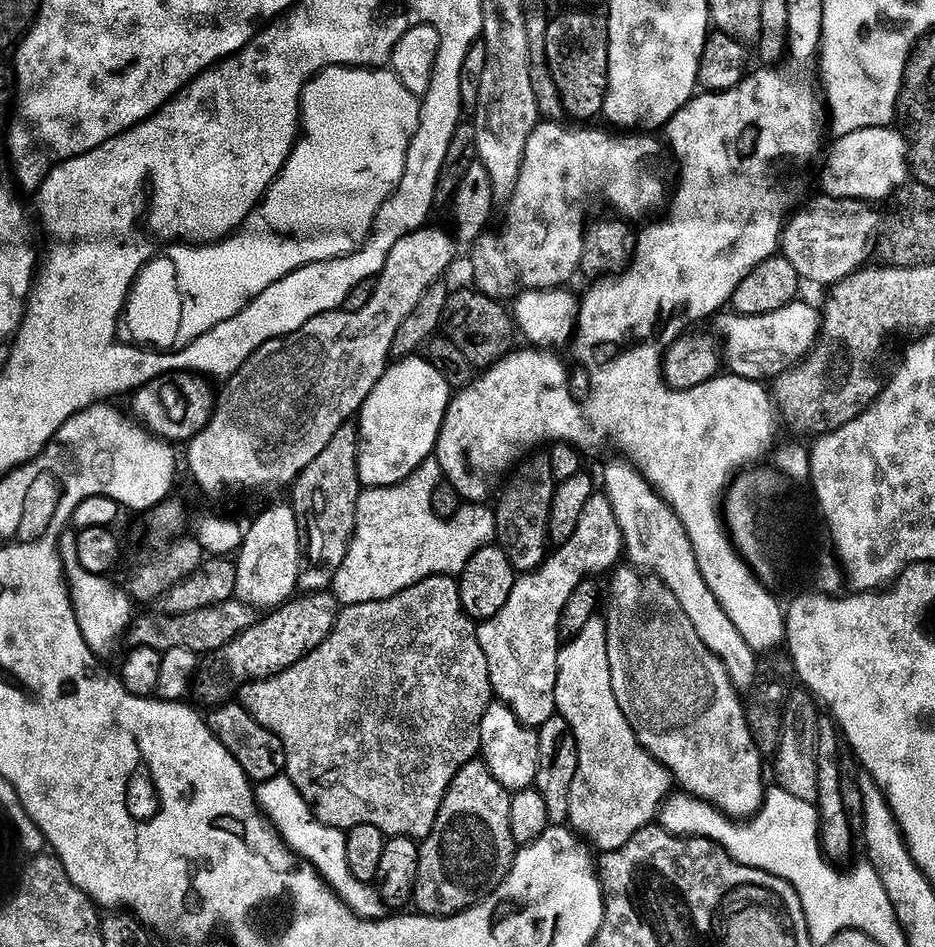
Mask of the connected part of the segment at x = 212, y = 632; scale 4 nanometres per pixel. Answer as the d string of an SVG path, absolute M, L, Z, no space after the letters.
M231 599L218 606L196 610L191 614L166 616L157 613L135 623L132 634L135 634L137 645L156 649L161 654L172 649L186 649L199 656L206 653L214 654L238 639L244 632L249 631L257 624L258 612L251 604L244 604L241 600Z

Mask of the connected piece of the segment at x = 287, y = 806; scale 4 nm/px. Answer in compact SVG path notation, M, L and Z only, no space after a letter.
M281 774L273 778L273 780L263 781L255 789L254 795L259 811L266 817L267 823L278 833L279 839L301 861L311 865L322 877L324 884L356 916L360 918L371 917L369 915L375 910L378 900L373 893L373 897L368 893L371 892L369 885L358 882L358 878L354 878L354 874L350 874L350 866L346 860L347 835L341 829L331 828L322 822L318 822L316 815L308 808L302 794L298 794L298 790L292 785L287 775Z

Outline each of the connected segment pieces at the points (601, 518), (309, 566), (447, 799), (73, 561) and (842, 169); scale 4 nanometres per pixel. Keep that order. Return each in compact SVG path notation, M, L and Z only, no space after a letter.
M594 494L586 504L582 522L578 522L578 530L574 530L572 537L549 555L543 567L531 574L521 575L510 594L510 602L502 606L498 615L483 621L477 627L476 633L482 646L482 654L486 654L486 662L490 666L493 693L512 708L517 718L529 728L539 730L551 716L557 715L556 683L558 682L558 658L562 647L560 619L566 602L570 602L570 594L574 594L578 582L600 574L596 572L604 572L607 568L614 567L616 559L622 556L623 552L624 535L618 526L618 518L614 514L612 504L607 495Z
M349 422L338 426L334 438L306 470L291 485L291 507L302 521L302 532L306 537L306 559L300 570L298 585L301 593L326 592L336 581L342 562L350 550L352 536L356 533L358 498L362 491L360 482L360 426Z
M483 759L471 760L456 773L454 782L449 786L440 807L434 830L420 844L418 862L418 882L414 904L426 916L447 918L456 916L479 904L484 897L498 887L508 877L512 861L518 851L518 845L510 834L510 802L512 797L507 788L503 788L494 778L494 774Z
M66 530L59 542L60 560L63 562L64 573L69 582L69 589L72 593L72 605L75 607L75 618L78 622L83 640L90 646L93 653L99 656L106 656L118 644L120 636L133 623L132 600L122 589L116 588L107 577L92 575L89 571L83 570L78 559L78 544L76 532Z
M889 126L843 133L828 156L823 191L834 199L867 202L877 202L894 195L907 182L908 176L910 180L910 144L904 141L902 133L894 129Z

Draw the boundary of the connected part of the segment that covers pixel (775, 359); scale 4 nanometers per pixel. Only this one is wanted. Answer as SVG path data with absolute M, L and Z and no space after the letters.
M803 302L782 306L782 310L774 310L774 314L727 315L719 317L720 332L724 335L723 363L731 375L757 382L763 381L763 376L775 378L789 368L795 368L812 351L812 345L820 335L821 313Z

